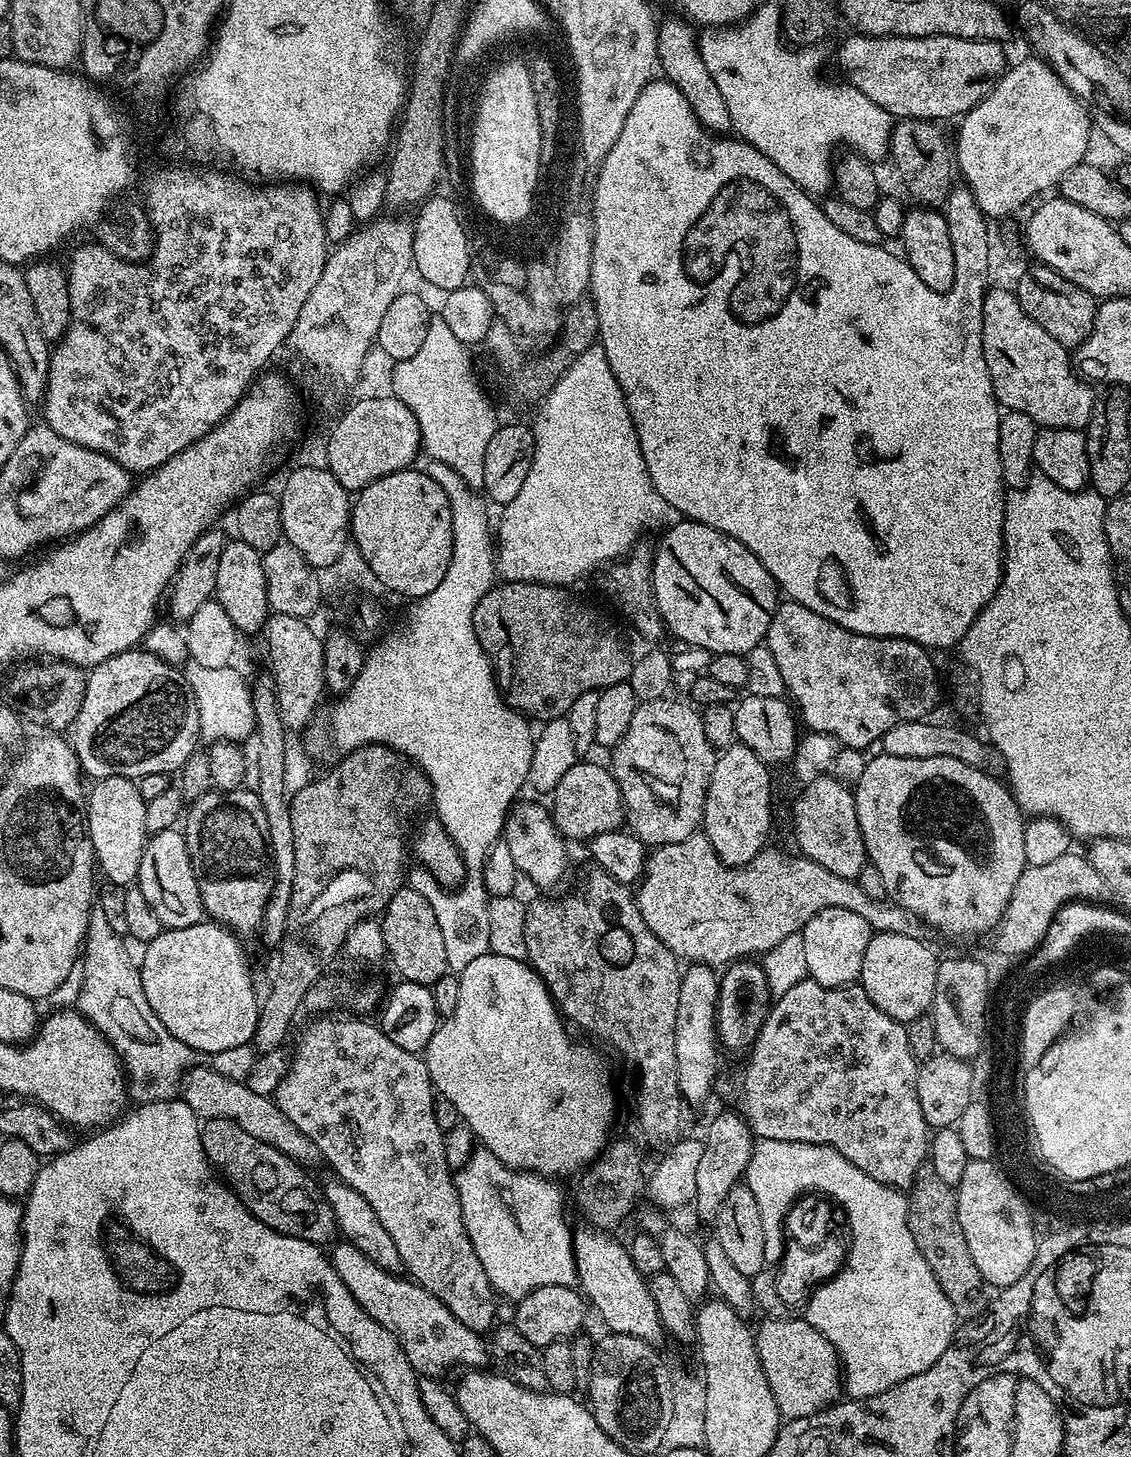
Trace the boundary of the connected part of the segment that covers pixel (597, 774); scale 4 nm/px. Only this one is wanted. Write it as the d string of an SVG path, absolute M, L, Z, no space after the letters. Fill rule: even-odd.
M588 758L581 759L558 782L558 786L550 793L550 811L556 830L569 841L587 841L603 832L615 832L625 823L626 813L624 799L618 790L618 782L607 767L591 764Z

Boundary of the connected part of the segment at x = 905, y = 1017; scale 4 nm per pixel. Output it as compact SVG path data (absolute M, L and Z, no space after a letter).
M878 932L870 938L870 942L866 946L866 954L862 954L862 970L858 981L860 987L866 990L870 1000L880 1010L903 1024L909 1024L931 1009L936 985L938 956L935 956L926 945L924 940L910 938L906 934Z

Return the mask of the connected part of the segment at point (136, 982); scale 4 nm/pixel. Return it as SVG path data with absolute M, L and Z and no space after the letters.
M99 906L88 915L88 934L82 945L83 984L75 1007L108 1041L121 1059L129 1097L138 1104L173 1099L183 1075L195 1065L197 1053L170 1034L146 999L137 961L128 953L129 941L106 922Z

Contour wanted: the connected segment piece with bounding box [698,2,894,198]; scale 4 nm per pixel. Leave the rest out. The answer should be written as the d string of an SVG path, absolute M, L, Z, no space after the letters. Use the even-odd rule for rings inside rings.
M762 2L740 23L701 31L698 39L702 62L706 62L706 70L710 70L714 86L718 86L726 101L726 110L730 110L731 131L739 139L754 146L754 150L766 154L766 158L770 158L770 162L774 162L774 166L778 166L786 178L793 180L809 196L823 197L833 187L832 147L835 144L845 144L848 147L846 149L869 162L877 162L889 155L894 118L882 110L882 106L870 102L870 98L866 98L866 94L862 94L862 90L853 84L831 84L823 80L820 77L820 63L824 60L823 54L819 52L821 49L804 46L797 50L786 43L779 3Z

